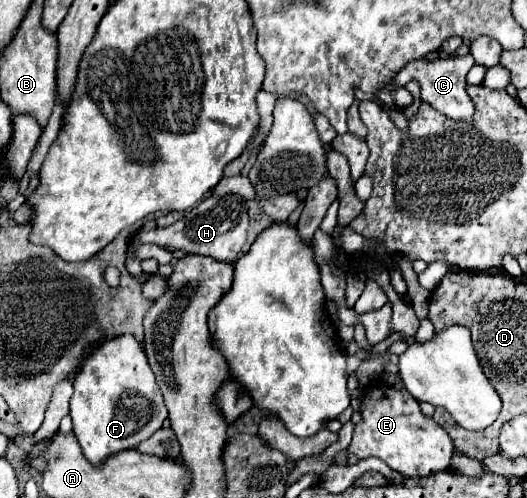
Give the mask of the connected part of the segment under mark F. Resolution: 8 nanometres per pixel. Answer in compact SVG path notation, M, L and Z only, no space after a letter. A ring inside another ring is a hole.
M133 334L103 340L79 366L73 376L71 418L73 434L91 464L103 462L109 454L135 448L153 436L167 418L167 406L155 382L141 342Z

